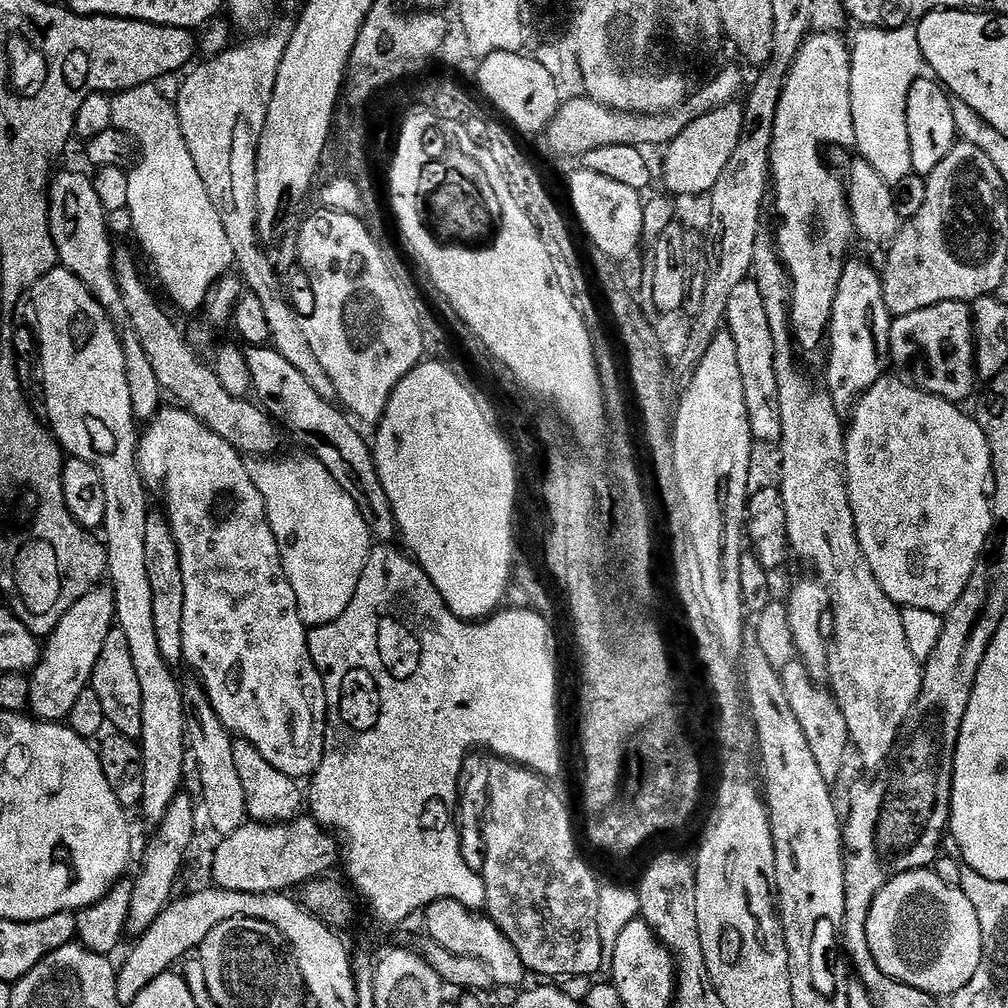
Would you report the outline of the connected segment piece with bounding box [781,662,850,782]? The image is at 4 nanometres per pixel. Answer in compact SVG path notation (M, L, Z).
M793 662L783 668L781 680L786 690L786 699L790 702L790 710L794 712L794 718L798 718L798 726L802 728L802 734L806 736L806 742L810 746L810 754L814 754L814 762L818 764L822 778L829 782L835 782L844 768L844 759L850 753L850 741L848 739L848 727L846 718L842 714L835 696L820 689L821 685L808 675L803 664Z

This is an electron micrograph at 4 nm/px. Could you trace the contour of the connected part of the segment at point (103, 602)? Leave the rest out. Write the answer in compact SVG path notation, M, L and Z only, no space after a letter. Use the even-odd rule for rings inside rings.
M97 586L68 611L62 622L47 637L40 665L31 673L30 712L40 722L67 721L78 694L92 683L102 646L116 624L116 596L108 586Z

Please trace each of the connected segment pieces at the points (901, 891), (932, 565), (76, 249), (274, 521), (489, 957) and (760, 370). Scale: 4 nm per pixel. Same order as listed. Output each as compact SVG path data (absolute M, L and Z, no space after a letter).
M919 868L901 876L893 876L886 886L882 886L880 893L872 899L870 914L866 918L866 942L870 946L870 954L874 958L874 962L882 970L882 974L886 974L892 980L897 980L900 984L905 984L908 988L922 990L934 998L951 998L962 991L970 982L970 978L974 978L974 974L982 962L982 926L978 926L978 914L974 914L974 906L970 906L970 898L966 898L962 889L946 886L946 882L942 882L942 878L938 878L936 871L928 868Z
M885 374L881 380L874 382L874 386L861 396L860 401L857 402L855 408L850 413L850 419L846 424L846 431L844 433L844 471L848 477L848 497L850 498L850 506L854 514L854 522L856 523L856 533L858 534L858 542L862 554L866 558L866 562L870 562L870 570L874 574L874 578L878 578L878 586L882 586L882 590L892 599L892 601L901 609L917 608L918 610L938 612L946 614L958 602L958 598L962 598L962 594L966 590L966 586L970 582L970 578L974 574L974 570L980 564L980 558L984 555L992 538L994 531L994 521L992 518L992 501L993 497L990 493L994 488L994 481L992 478L992 455L990 454L990 442L986 438L986 434L982 430L982 426L971 415L968 416L963 411L963 407L952 404L949 400L943 400L940 396L931 396L923 388L917 386L915 383L907 384L904 380L899 380L898 377L892 376L893 374Z
M58 172L48 188L48 217L59 267L70 270L70 274L74 274L74 278L78 278L78 282L90 290L90 294L108 311L108 317L119 329L118 344L126 354L126 380L130 382L130 406L137 421L151 422L160 413L162 389L158 378L154 378L154 366L150 366L150 358L146 358L146 350L142 350L138 334L128 323L126 302L122 298L114 270L114 243L108 233L109 213L105 212L87 175Z
M312 454L304 455L294 460L256 458L251 461L248 473L254 486L258 486L258 494L262 494L264 499L270 530L274 530L274 538L280 547L286 578L294 590L294 598L298 598L298 614L305 626L314 629L333 624L342 618L342 614L346 614L358 590L362 570L366 570L366 562L374 547L374 537L354 498L331 477L320 460Z
M439 900L428 905L422 913L424 924L428 927L427 939L433 944L442 946L442 950L450 950L450 954L455 956L465 956L466 958L482 962L490 970L495 987L517 988L526 977L526 969L522 958L518 958L518 950L510 946L510 940L493 920L479 911L462 906L453 900Z
M749 278L734 286L734 294L728 299L726 330L734 338L738 349L738 366L742 370L742 390L746 390L746 414L750 418L753 441L775 445L782 434L782 418L778 406L778 378L774 374L774 334L770 334L770 318L766 318L766 305L762 303L762 293L755 280Z

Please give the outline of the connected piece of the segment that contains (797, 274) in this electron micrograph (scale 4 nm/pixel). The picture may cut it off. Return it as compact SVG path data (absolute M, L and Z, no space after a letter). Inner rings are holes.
M818 32L809 35L804 45L801 46L800 53L796 56L792 64L792 68L785 78L784 88L781 90L780 101L777 106L777 113L774 117L773 126L773 142L771 150L771 179L770 188L774 193L776 191L776 236L774 235L774 243L776 245L776 253L780 255L780 261L784 264L784 269L788 272L788 278L792 281L792 307L790 315L792 317L792 327L794 329L795 339L798 341L799 347L805 348L808 352L816 352L825 347L826 337L829 325L832 322L832 311L834 310L834 298L838 294L838 282L842 282L842 270L844 265L850 259L848 247L854 241L854 229L852 227L852 215L850 214L850 206L848 205L848 189L845 181L840 180L834 173L828 169L828 164L824 161L824 156L820 151L827 144L833 144L836 148L852 148L856 142L856 130L854 128L854 114L852 113L852 49L849 41L844 41L843 35L835 32Z

